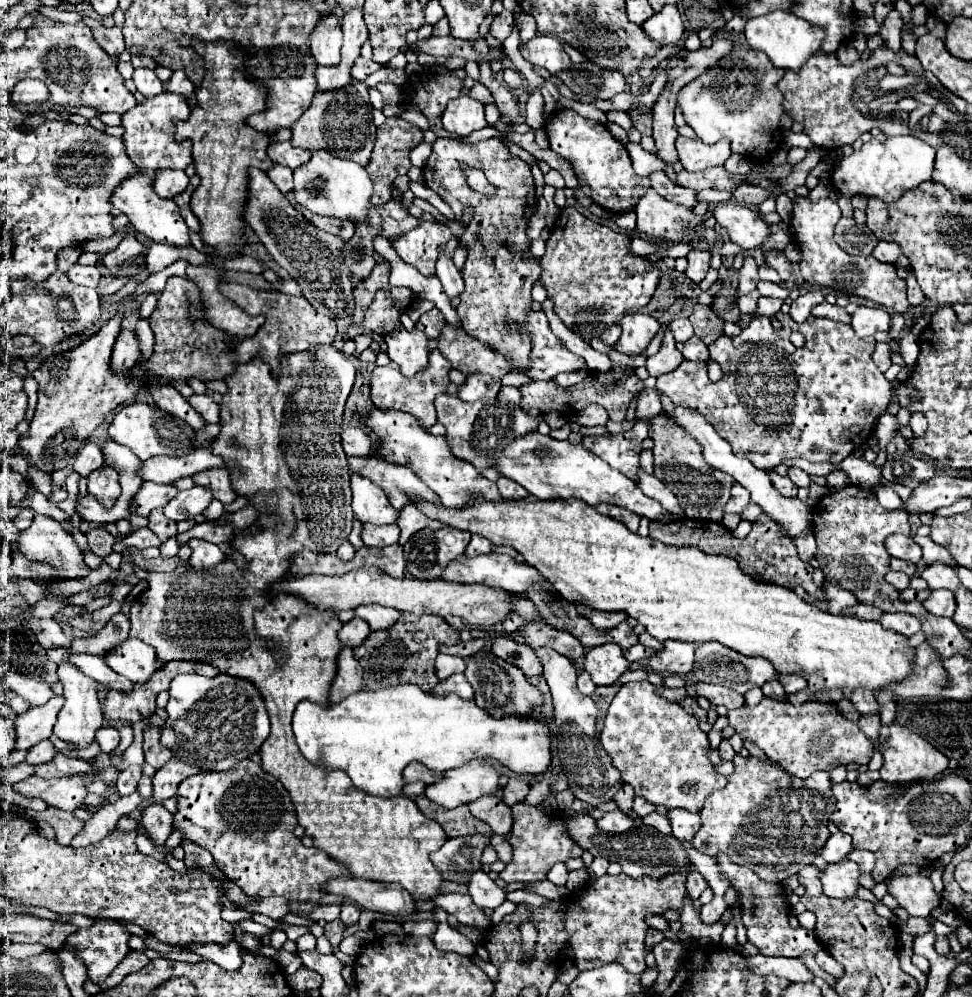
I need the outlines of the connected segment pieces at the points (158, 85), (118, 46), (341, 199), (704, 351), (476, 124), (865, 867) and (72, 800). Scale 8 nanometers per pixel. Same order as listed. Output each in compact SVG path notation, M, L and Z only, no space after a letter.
M134 69L134 77L132 79L134 79L138 91L144 97L154 97L154 95L164 91L162 81L156 77L156 73L152 69Z
M84 17L84 23L92 29L94 39L98 41L98 45L102 45L102 49L106 53L110 53L112 57L118 57L124 51L124 37L122 37L122 29L120 27L104 27L100 21Z
M314 151L310 161L294 171L294 197L298 205L318 215L366 221L366 209L370 207L372 181L366 169L354 161L338 159L328 151Z
M692 337L686 343L678 343L678 349L688 361L708 361L708 347L698 337Z
M460 95L448 103L442 115L442 125L456 137L468 137L488 125L484 119L484 105L472 97Z
M854 849L848 853L848 859L858 863L858 867L862 869L862 873L870 873L874 869L874 853L870 851L862 851L862 849Z
M26 777L18 783L10 785L14 793L22 797L38 797L52 807L74 811L76 807L84 807L84 797L88 793L86 783L82 777L62 777L62 779L40 779L40 777Z

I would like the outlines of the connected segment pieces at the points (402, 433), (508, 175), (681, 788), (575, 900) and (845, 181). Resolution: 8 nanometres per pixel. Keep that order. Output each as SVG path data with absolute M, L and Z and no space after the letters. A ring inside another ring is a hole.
M370 409L368 411L368 417L366 417L366 427L370 427L376 437L378 437L378 453L380 457L384 457L388 463L394 463L394 465L404 465L404 467L410 467L442 501L442 505L446 507L462 507L466 503L470 503L474 499L474 495L482 495L484 499L488 501L500 501L502 497L498 495L498 487L496 483L484 479L478 475L478 471L474 469L474 465L470 465L468 461L458 461L452 453L450 453L450 447L446 445L446 439L444 437L434 437L430 435L426 429L422 429L418 425L418 421L410 415L410 413L402 413L402 411L384 411L384 409Z
M496 137L480 141L476 145L460 143L456 139L436 139L432 145L432 155L422 171L426 187L436 191L442 201L452 207L455 221L462 220L466 207L473 211L470 225L460 237L460 245L468 245L470 249L462 269L466 289L460 295L460 305L456 309L462 329L468 335L478 337L498 353L510 355L518 365L518 369L514 371L524 373L526 365L530 363L530 339L526 337L526 333L520 333L520 325L522 319L530 313L530 289L540 277L540 265L530 259L522 259L522 255L528 253L530 245L524 233L528 227L528 217L534 215L538 205L536 189L534 185L528 185L534 183L528 163L512 155L508 147ZM462 165L484 171L486 179L496 187L496 195L486 197L472 191L466 183Z
M632 681L620 687L606 713L600 743L622 773L622 781L654 805L700 813L706 797L726 785L726 777L718 775L706 757L708 737L700 731L698 719L686 713L680 703L658 697L648 681Z
M624 873L604 875L600 879L588 881L574 897L570 899L566 929L570 935L570 947L576 955L576 967L580 971L594 969L598 965L608 965L618 961L630 973L644 973L646 947L644 933L648 925L644 923L646 915L662 915L666 909L680 911L686 897L686 873L666 875L662 879L632 879Z
M880 133L872 137L868 143L864 143L850 157L842 159L842 163L832 173L832 185L844 197L866 195L866 197L878 197L886 203L892 203L892 201L898 201L898 197L902 197L906 191L932 179L934 157L936 157L936 151L914 135L890 137Z

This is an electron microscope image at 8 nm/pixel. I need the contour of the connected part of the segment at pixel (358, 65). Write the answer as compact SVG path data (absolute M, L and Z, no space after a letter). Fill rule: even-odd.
M358 57L358 59L354 61L350 73L352 73L352 77L354 77L356 81L364 81L370 73L374 73L374 71L378 71L378 69L382 69L380 63L368 61L368 59L364 59L364 57Z

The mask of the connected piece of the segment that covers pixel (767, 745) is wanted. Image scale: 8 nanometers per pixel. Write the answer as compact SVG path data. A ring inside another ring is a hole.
M764 697L756 707L738 707L728 711L728 721L742 739L756 743L770 761L780 763L790 775L800 779L808 779L820 769L832 771L838 765L866 765L874 751L872 741L854 721L848 721L834 703L806 701L796 707L788 701Z

